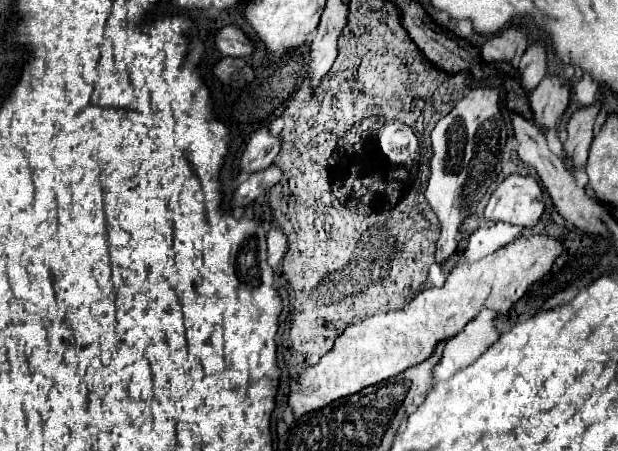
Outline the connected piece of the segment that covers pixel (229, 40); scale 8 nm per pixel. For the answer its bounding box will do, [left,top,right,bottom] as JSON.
[215,26,255,58]

